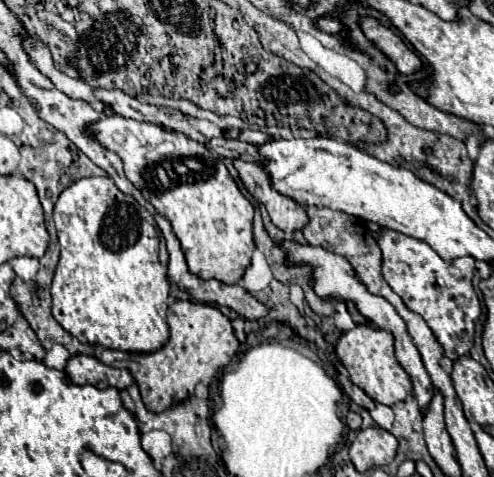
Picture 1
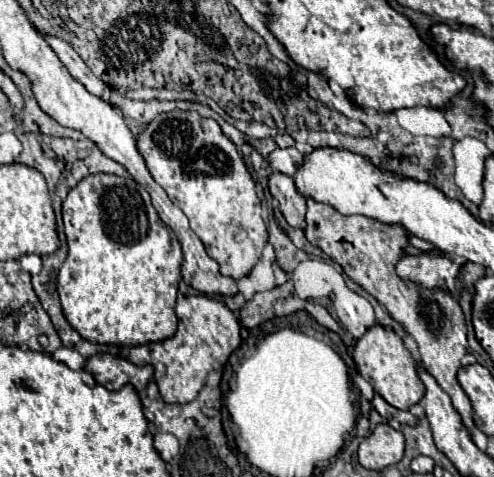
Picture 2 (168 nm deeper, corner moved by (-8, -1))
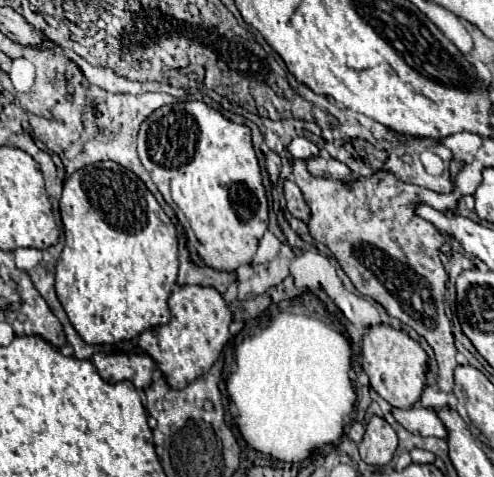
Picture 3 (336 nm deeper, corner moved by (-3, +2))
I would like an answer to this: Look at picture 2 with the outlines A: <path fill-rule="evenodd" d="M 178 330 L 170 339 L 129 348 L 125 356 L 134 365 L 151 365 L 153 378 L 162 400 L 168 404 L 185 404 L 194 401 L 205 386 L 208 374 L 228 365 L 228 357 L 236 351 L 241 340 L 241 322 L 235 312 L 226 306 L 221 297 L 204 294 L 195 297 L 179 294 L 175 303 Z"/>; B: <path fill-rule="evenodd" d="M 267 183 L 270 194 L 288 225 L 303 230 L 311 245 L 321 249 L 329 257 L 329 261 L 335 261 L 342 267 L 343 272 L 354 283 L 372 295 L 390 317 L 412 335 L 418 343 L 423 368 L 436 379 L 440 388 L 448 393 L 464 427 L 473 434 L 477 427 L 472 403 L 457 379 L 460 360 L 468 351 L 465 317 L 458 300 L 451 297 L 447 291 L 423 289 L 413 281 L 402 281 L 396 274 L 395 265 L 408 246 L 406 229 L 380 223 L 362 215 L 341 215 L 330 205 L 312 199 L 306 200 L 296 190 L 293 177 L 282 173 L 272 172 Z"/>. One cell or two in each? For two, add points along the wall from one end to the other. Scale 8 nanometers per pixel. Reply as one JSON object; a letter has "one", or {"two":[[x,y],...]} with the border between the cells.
{"A":"one","B":{"two":[[307,200],[304,215],[304,229]]}}

